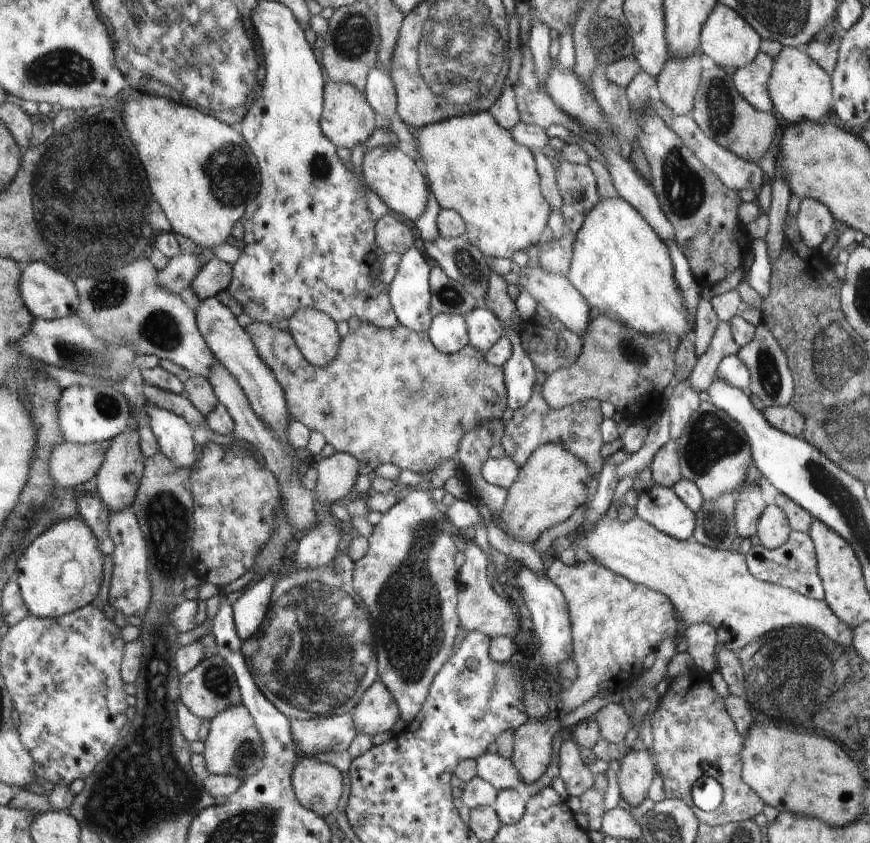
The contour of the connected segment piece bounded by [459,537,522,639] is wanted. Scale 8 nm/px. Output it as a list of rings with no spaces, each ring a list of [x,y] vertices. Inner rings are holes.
[[[462,537],[462,551],[465,554],[464,565],[460,569],[459,583],[459,615],[460,628],[465,632],[483,632],[488,636],[504,636],[514,639],[518,632],[518,624],[522,620],[518,618],[519,613],[508,606],[508,598],[501,598],[496,592],[492,592],[489,576],[486,576],[486,556],[476,546],[474,540]]]

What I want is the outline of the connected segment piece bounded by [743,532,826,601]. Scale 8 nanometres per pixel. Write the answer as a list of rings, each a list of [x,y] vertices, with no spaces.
[[[792,532],[792,540],[775,549],[767,549],[755,541],[750,550],[743,555],[747,558],[750,572],[761,581],[783,585],[812,599],[825,600],[826,590],[818,572],[818,554],[815,552],[815,544],[809,533]]]

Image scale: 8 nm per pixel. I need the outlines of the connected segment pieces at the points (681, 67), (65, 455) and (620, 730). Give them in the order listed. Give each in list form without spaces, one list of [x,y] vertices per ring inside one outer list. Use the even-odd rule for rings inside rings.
[[[697,51],[686,58],[668,58],[666,66],[656,77],[656,89],[662,102],[676,115],[690,115],[695,106],[695,95],[703,74],[701,55]]]
[[[66,441],[52,456],[52,476],[56,476],[60,487],[83,486],[98,476],[106,462],[106,453],[100,442],[80,444]]]
[[[609,703],[600,708],[592,717],[599,721],[602,738],[612,744],[622,742],[630,730],[630,718],[620,703]]]

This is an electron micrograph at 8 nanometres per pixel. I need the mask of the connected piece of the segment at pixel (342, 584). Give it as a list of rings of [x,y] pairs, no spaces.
[[[346,553],[336,556],[336,560],[326,568],[304,568],[278,576],[265,626],[251,639],[243,641],[242,652],[255,683],[284,716],[296,720],[340,716],[354,708],[354,704],[360,702],[362,692],[367,692],[370,684],[375,684],[378,671],[366,672],[364,676],[364,668],[368,668],[368,662],[374,654],[373,630],[366,620],[368,614],[354,600],[359,595],[354,589],[354,566],[355,562]]]

